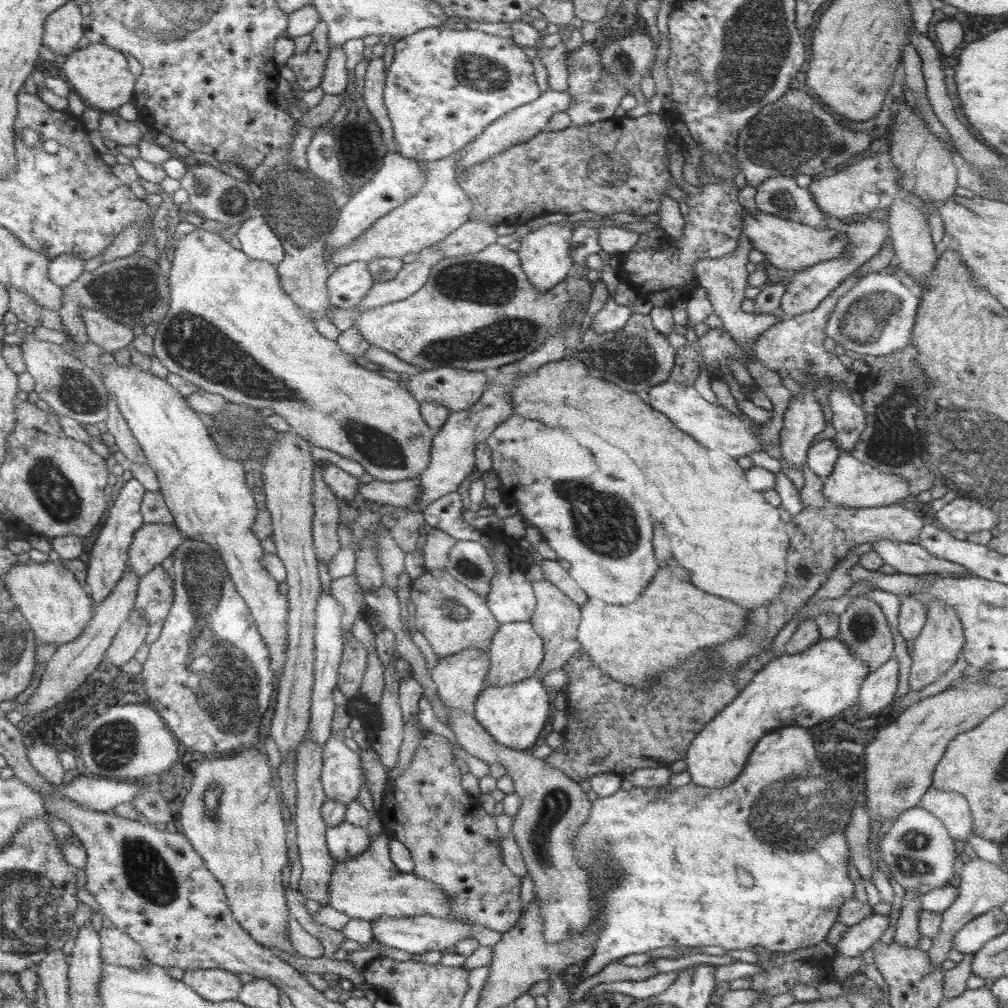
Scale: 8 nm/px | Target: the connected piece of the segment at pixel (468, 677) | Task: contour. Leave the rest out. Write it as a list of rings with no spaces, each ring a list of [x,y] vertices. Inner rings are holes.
[[[471,646],[458,654],[440,658],[434,669],[431,670],[431,677],[437,686],[437,695],[445,706],[474,715],[475,702],[480,691],[485,688],[488,671],[489,653]]]

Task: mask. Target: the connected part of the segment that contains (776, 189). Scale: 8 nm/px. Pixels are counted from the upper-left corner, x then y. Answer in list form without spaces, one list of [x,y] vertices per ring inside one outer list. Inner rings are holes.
[[[792,177],[765,178],[756,186],[756,190],[757,208],[768,214],[814,228],[829,225],[828,216],[819,209],[812,193],[800,187]]]

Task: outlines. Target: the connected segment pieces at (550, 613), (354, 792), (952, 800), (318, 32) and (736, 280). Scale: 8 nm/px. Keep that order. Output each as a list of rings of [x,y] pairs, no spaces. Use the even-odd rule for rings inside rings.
[[[549,580],[534,581],[532,583],[532,590],[534,590],[536,598],[536,607],[529,621],[544,641],[544,658],[534,674],[534,677],[540,680],[540,678],[543,678],[551,670],[562,669],[568,660],[574,656],[574,653],[581,648],[581,644],[577,639],[577,630],[581,621],[581,610],[580,606],[564,595]]]
[[[332,736],[324,745],[321,783],[328,799],[348,805],[359,800],[363,768],[360,755],[343,741],[342,736]]]
[[[930,787],[922,796],[920,806],[942,821],[954,840],[964,843],[973,832],[973,815],[962,794]]]
[[[321,21],[310,36],[312,36],[312,43],[305,55],[293,56],[285,63],[285,66],[291,67],[296,75],[298,86],[304,92],[319,86],[329,56],[327,25]]]
[[[741,232],[739,236],[739,245],[735,252],[727,254],[719,259],[706,258],[696,262],[694,273],[698,285],[706,289],[708,298],[713,306],[713,314],[716,314],[722,320],[723,329],[730,333],[730,336],[737,342],[741,350],[749,352],[760,336],[768,327],[778,323],[778,317],[773,314],[748,314],[741,309],[741,304],[746,296],[744,290],[749,286],[746,265],[749,263],[748,253],[751,250],[750,241],[747,236]]]

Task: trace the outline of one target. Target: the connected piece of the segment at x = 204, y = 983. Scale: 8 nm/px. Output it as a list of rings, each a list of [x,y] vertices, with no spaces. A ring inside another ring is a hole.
[[[221,969],[188,970],[181,982],[209,1002],[237,1001],[241,992],[237,976]]]

